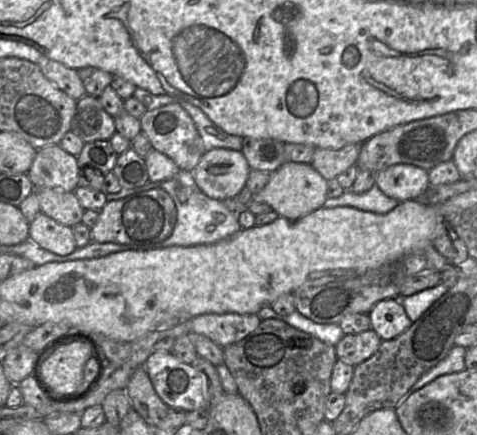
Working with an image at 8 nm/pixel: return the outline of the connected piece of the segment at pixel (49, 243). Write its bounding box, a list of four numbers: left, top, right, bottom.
[28,212,77,255]

